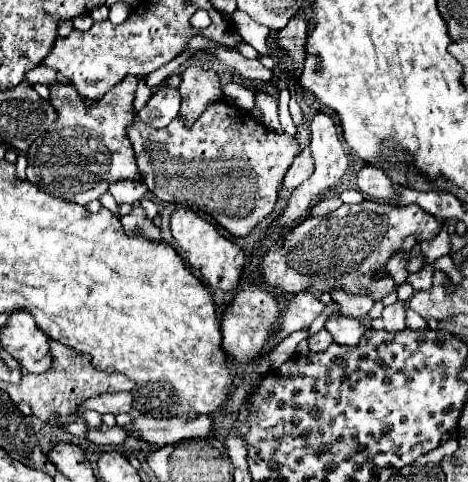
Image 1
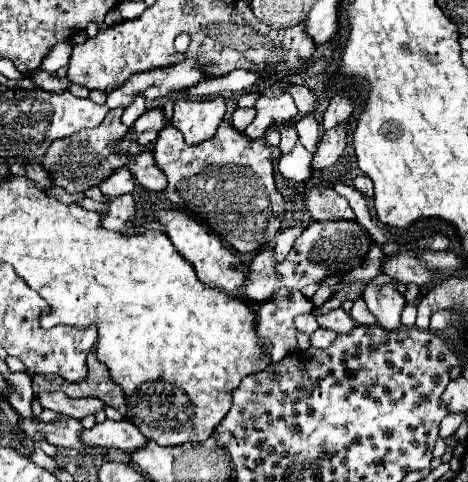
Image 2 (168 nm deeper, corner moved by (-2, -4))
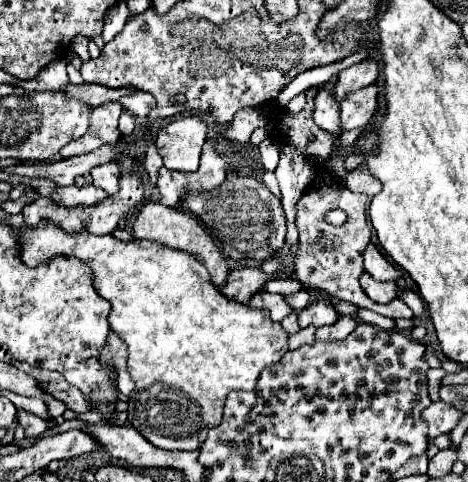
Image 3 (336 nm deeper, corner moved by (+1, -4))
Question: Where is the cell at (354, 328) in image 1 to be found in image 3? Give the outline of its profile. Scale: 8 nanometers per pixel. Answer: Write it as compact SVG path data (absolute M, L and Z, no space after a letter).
M313 300L307 308L303 308L299 312L299 326L301 328L329 326L329 324L335 324L337 320L339 320L339 316L329 300Z

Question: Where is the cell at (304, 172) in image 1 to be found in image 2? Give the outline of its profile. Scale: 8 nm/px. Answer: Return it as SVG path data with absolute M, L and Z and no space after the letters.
M346 126L332 128L332 130L322 134L322 138L316 146L314 158L312 158L312 168L314 170L330 168L342 156L342 152L346 148L346 134L348 134Z

